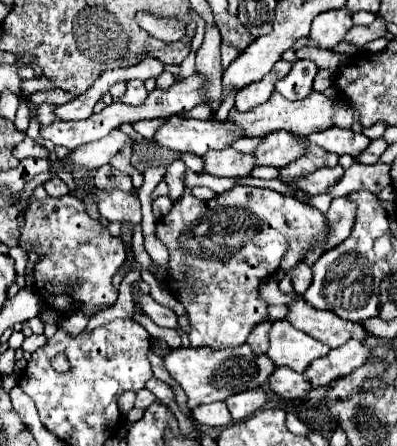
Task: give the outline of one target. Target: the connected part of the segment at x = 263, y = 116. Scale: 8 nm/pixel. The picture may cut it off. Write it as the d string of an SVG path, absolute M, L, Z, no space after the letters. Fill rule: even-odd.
M273 93L267 103L251 109L249 113L231 109L227 121L237 121L237 125L241 125L241 129L245 129L245 137L261 137L271 131L289 131L293 135L307 137L309 133L331 127L335 111L337 111L337 101L327 99L323 93L311 93L309 97L305 97L305 101L289 101L289 99L281 97L281 93Z

